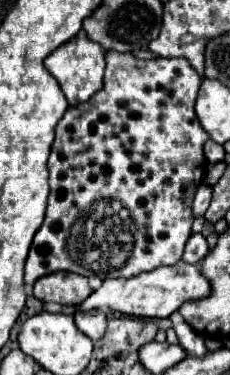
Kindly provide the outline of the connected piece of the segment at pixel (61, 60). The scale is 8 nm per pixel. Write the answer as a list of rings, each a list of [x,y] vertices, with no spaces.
[[[80,30],[70,42],[62,44],[58,50],[54,50],[44,60],[48,72],[58,80],[66,100],[70,106],[76,106],[80,102],[86,102],[94,92],[102,88],[102,76],[106,68],[106,50],[100,44],[94,44],[94,40],[86,38],[86,32]]]

